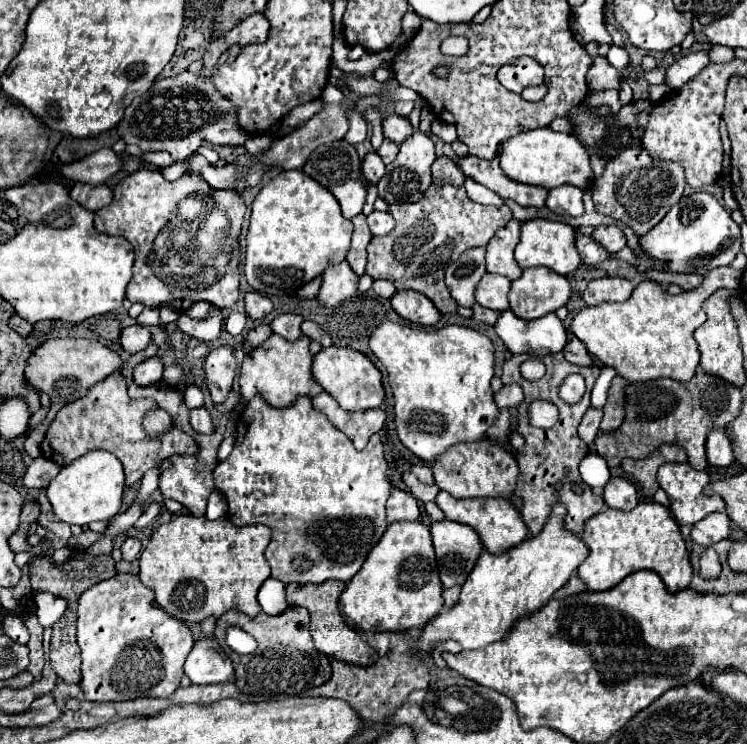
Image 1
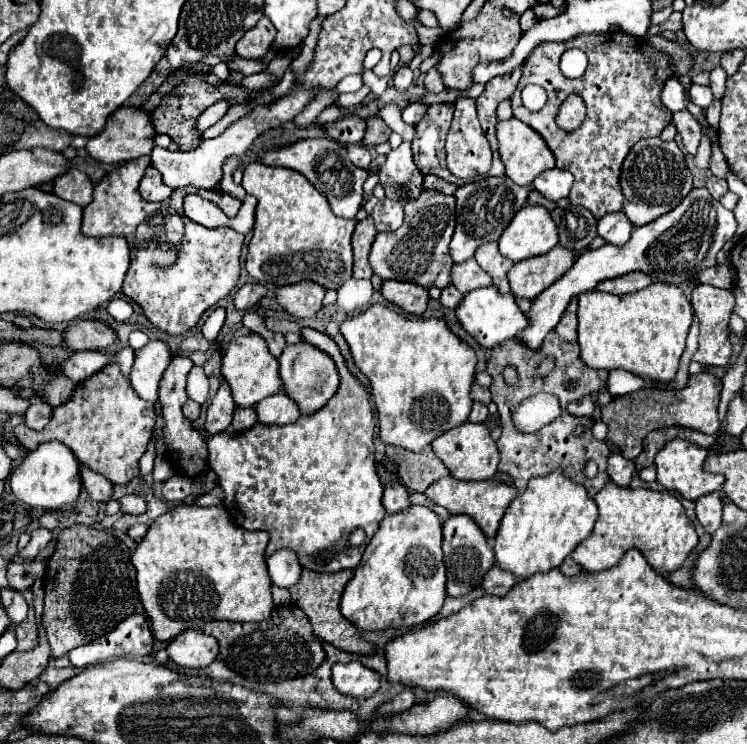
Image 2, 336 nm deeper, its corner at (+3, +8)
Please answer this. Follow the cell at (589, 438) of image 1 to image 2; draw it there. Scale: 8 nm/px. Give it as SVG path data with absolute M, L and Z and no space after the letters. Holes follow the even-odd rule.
M584 397L580 401L574 401L574 403L568 403L566 407L568 413L576 415L576 417L590 417L594 413L594 403L592 403L592 397Z

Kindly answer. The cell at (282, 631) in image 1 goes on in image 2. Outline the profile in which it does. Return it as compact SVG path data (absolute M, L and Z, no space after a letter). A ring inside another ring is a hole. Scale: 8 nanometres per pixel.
M296 605L274 607L272 617L262 623L212 621L204 625L204 633L220 641L220 659L250 687L288 687L290 681L316 671L324 661L322 643L314 637L306 613Z

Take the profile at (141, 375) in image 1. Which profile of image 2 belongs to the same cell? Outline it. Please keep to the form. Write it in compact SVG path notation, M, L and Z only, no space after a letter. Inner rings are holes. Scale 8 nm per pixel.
M140 330L132 331L129 335L129 345L136 351L138 351L138 349L142 349L142 347L144 347L149 340L148 335L146 335L144 331Z

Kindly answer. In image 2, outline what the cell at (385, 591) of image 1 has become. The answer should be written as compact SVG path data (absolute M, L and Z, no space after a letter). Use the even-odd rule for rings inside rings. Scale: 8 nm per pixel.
M412 505L400 513L386 515L380 529L368 543L354 577L348 581L340 611L362 631L382 631L388 627L410 627L432 619L446 599L446 567L442 563L442 523L428 507Z

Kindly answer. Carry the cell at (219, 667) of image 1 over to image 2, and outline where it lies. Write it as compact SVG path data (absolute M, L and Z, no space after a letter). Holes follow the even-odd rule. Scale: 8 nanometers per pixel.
M188 629L170 641L166 651L170 661L174 661L176 665L200 671L206 669L216 659L220 645L216 637Z

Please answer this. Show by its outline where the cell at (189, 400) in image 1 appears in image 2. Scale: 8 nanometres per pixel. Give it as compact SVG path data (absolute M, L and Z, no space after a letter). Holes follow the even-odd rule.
M194 365L188 373L188 397L192 401L198 401L200 405L204 405L208 397L208 377L198 365Z

